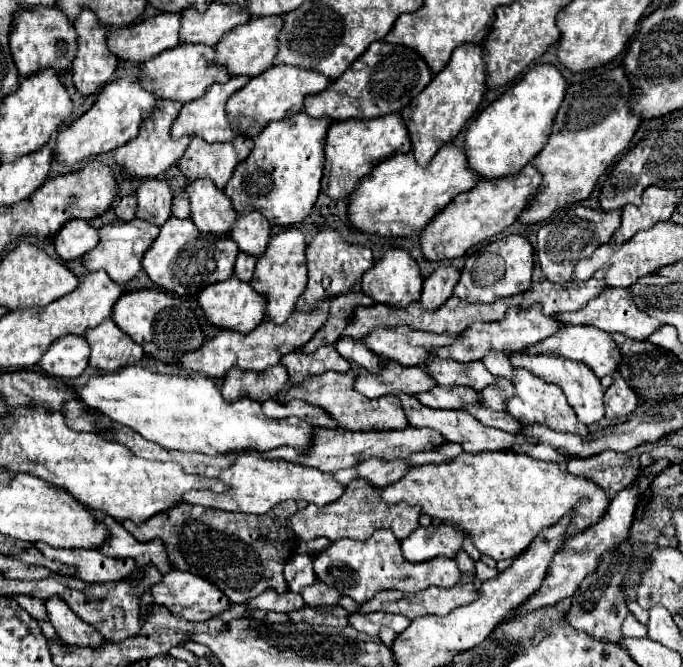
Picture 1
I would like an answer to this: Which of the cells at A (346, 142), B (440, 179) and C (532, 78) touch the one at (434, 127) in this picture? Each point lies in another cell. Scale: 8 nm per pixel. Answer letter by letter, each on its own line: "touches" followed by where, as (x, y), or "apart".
A: touches (409, 135)
B: touches (431, 157)
C: touches (468, 122)

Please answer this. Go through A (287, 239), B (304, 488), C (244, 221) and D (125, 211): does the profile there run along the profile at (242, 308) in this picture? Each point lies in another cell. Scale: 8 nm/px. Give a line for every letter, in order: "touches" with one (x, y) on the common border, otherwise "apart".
A: touches (260, 297)
B: apart
C: apart
D: apart

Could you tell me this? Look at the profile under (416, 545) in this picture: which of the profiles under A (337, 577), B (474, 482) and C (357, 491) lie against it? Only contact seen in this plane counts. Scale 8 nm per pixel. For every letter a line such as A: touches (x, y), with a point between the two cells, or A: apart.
A: touches (424, 560)
B: touches (459, 528)
C: touches (410, 534)

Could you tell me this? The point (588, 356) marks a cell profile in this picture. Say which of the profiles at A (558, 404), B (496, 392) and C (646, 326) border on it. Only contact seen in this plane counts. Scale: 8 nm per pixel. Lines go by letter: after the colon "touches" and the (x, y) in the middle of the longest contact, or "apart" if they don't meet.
A: apart
B: apart
C: touches (598, 328)

